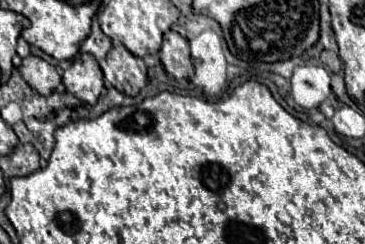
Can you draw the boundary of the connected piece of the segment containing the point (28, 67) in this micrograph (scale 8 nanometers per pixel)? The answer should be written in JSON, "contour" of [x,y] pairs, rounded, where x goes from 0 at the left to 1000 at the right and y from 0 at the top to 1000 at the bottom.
{"contour":[[[96,225],[68,234],[52,291],[58,291],[63,324],[79,340],[79,357],[112,389],[140,389],[156,365],[156,348],[167,340],[162,291]]]}

